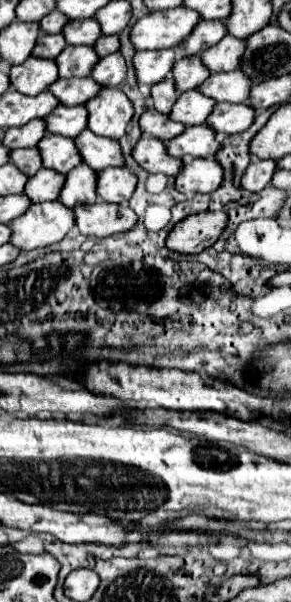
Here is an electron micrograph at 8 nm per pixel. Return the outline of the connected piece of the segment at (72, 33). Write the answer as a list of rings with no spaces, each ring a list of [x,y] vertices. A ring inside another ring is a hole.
[[[86,19],[86,21],[68,21],[68,25],[64,25],[62,29],[62,35],[70,45],[94,45],[94,41],[102,33],[98,29],[98,21]]]

